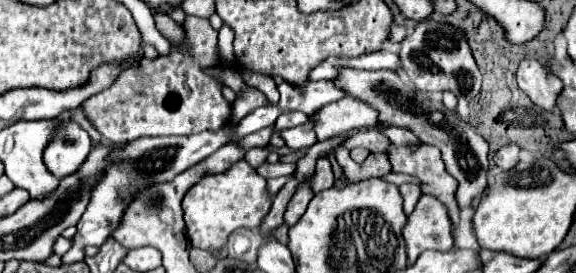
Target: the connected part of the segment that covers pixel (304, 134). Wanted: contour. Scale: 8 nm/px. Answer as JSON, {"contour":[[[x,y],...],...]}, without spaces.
{"contour":[[[305,122],[305,124],[301,124],[301,126],[283,130],[283,132],[281,132],[281,138],[285,140],[285,144],[287,144],[291,150],[311,148],[311,146],[317,142],[315,130],[313,130],[313,124],[311,124],[311,122]]]}

